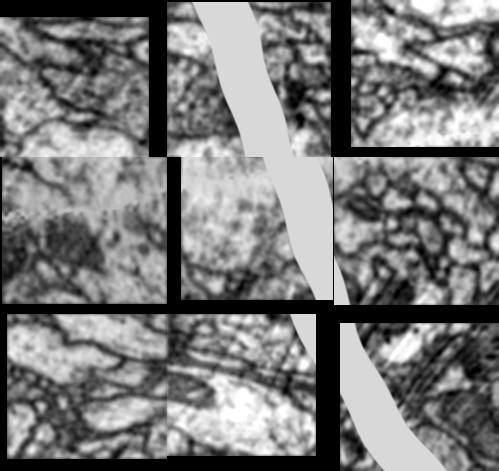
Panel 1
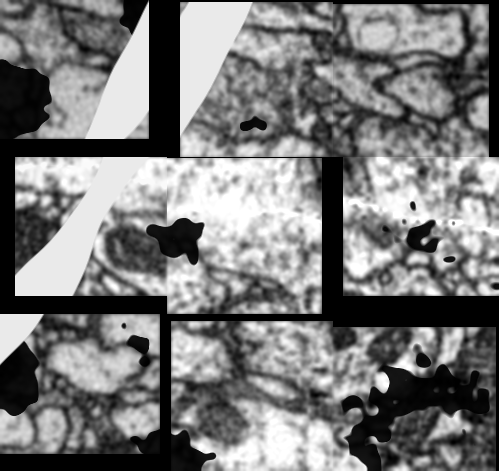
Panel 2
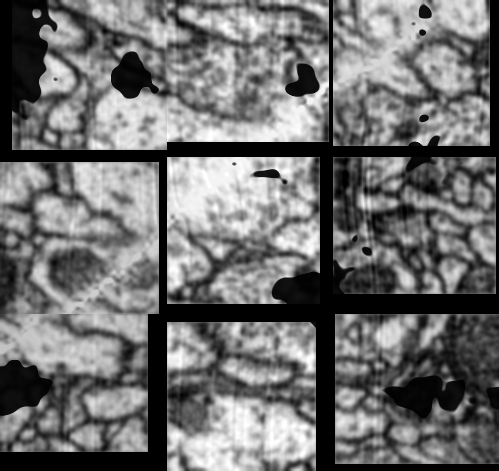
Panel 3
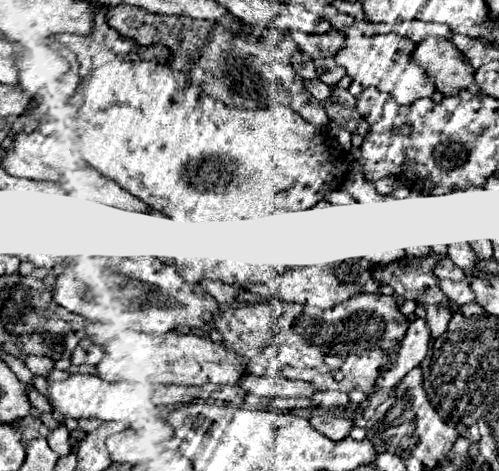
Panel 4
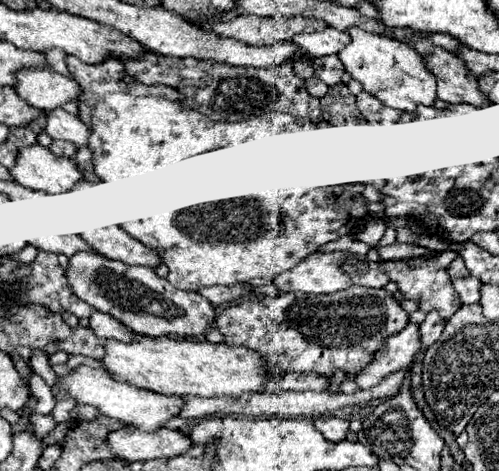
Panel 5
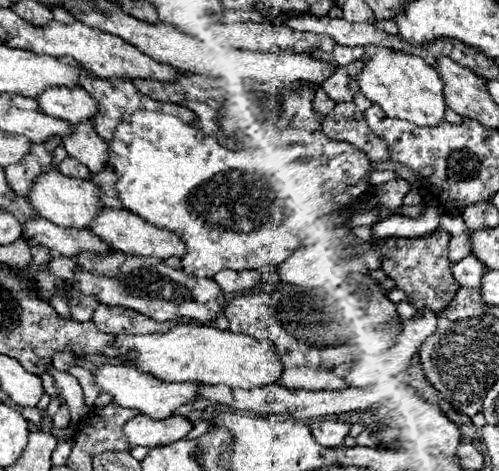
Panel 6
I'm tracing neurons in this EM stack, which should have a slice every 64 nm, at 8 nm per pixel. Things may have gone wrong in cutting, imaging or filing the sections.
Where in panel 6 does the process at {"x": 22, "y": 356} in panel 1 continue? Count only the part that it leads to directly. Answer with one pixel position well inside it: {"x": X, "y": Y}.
{"x": 152, "y": 398}

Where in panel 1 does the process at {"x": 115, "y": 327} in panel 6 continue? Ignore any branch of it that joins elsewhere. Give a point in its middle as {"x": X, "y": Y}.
{"x": 46, "y": 270}

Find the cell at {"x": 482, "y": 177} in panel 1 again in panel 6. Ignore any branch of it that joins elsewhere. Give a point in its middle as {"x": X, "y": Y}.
{"x": 495, "y": 247}

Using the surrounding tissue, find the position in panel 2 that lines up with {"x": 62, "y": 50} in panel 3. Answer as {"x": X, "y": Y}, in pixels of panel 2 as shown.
{"x": 9, "y": 25}

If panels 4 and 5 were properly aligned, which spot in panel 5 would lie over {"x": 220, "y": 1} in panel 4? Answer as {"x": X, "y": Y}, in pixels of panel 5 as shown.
{"x": 226, "y": 35}

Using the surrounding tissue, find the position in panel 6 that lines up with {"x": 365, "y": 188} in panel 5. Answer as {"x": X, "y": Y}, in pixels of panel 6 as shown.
{"x": 358, "y": 152}

